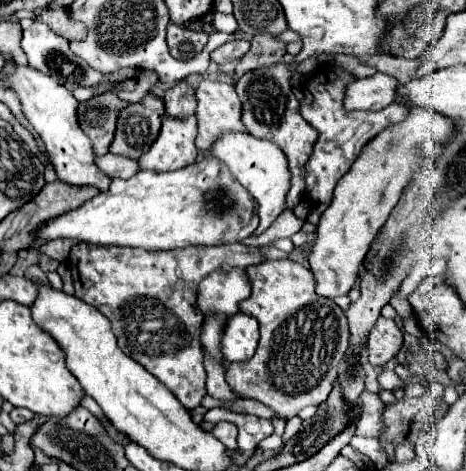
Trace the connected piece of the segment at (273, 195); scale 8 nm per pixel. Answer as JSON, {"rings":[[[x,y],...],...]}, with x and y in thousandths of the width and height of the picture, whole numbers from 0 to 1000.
{"rings":[[[481,280],[481,285],[472,285],[455,301],[446,327],[459,331],[464,340],[481,344],[494,357],[494,365],[506,374],[506,382],[549,420],[558,480],[549,484],[545,501],[558,501],[588,471],[588,463],[614,446],[609,416],[622,399],[622,365],[618,365],[614,331],[605,327],[605,318],[588,301],[545,293],[532,280]]]}

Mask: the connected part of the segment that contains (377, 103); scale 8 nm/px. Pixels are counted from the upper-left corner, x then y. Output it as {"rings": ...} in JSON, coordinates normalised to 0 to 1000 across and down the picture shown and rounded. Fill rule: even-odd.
{"rings":[[[807,153],[794,166],[764,166],[742,183],[742,234],[820,234],[850,212],[854,170]]]}

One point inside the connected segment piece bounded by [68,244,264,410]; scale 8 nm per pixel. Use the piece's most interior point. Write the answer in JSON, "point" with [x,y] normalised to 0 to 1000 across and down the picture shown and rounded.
{"point":[322,631]}

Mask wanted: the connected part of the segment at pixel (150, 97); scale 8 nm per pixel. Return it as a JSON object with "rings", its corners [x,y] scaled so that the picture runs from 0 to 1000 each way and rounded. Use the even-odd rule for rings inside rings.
{"rings":[[[318,195],[296,221],[262,229],[236,323],[270,335],[296,335],[296,327],[309,327],[322,314],[322,301],[339,293],[348,246],[352,217],[326,195]]]}

